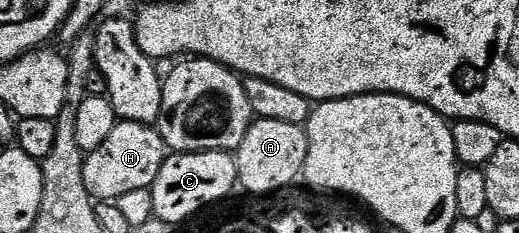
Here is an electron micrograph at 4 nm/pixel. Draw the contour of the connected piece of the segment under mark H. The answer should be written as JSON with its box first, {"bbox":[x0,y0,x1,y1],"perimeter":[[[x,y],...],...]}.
{"bbox":[83,120,169,202],"perimeter":[[[116,120],[109,139],[97,147],[97,151],[86,154],[83,158],[85,187],[96,202],[118,202],[121,195],[128,191],[150,189],[161,171],[164,161],[169,156],[167,144],[161,139],[155,125],[142,125],[132,121]]]}

